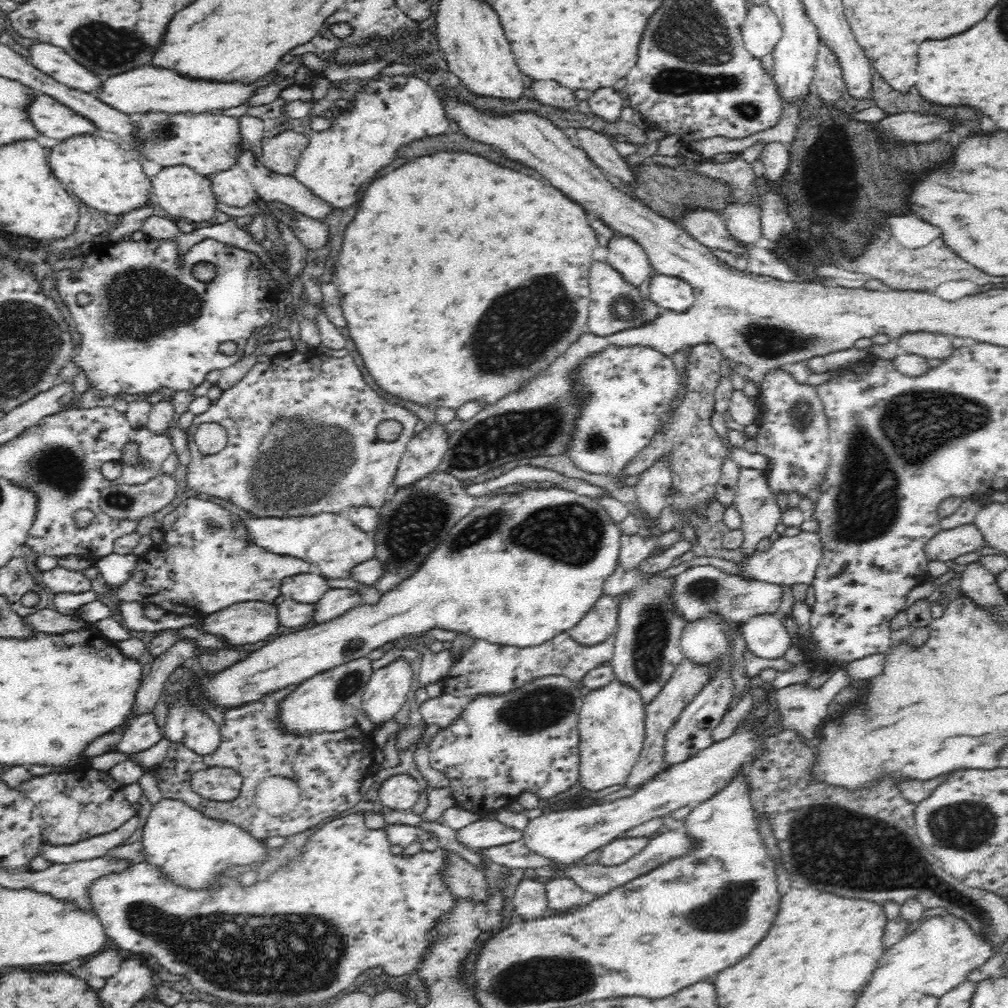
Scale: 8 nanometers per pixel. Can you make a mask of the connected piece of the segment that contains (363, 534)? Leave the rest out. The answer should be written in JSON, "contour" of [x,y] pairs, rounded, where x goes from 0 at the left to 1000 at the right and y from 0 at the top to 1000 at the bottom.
{"contour":[[[316,508],[308,512],[256,513],[246,515],[254,539],[270,548],[305,556],[323,573],[343,574],[347,564],[371,555],[372,538],[367,528],[355,524],[341,508]]]}

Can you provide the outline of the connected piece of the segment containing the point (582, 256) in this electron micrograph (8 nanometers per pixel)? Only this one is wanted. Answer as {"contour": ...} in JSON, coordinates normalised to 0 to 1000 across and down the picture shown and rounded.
{"contour":[[[429,151],[399,163],[363,187],[355,202],[355,210],[341,230],[333,260],[333,282],[339,286],[339,309],[343,312],[347,332],[374,383],[394,395],[421,403],[438,402],[452,406],[465,397],[479,397],[484,402],[546,363],[562,349],[568,337],[583,327],[585,266],[590,260],[589,247],[594,242],[579,203],[536,174],[524,175],[466,151]]]}

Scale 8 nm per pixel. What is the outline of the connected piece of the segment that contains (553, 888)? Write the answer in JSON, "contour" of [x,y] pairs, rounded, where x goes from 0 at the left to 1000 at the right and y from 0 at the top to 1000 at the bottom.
{"contour":[[[552,869],[541,875],[541,884],[543,885],[544,901],[554,903],[566,904],[575,899],[579,882],[573,879],[569,872],[562,869]]]}

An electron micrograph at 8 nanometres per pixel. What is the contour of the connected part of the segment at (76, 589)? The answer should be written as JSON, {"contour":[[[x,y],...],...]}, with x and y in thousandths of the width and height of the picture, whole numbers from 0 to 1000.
{"contour":[[[57,563],[50,566],[43,567],[42,576],[55,587],[67,587],[67,589],[83,589],[93,583],[91,573],[83,571],[75,565]]]}

